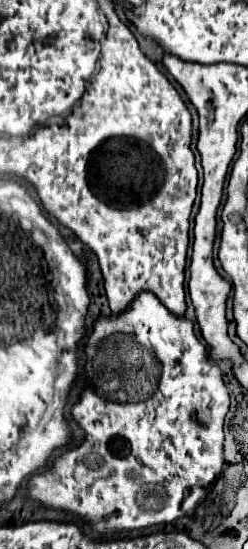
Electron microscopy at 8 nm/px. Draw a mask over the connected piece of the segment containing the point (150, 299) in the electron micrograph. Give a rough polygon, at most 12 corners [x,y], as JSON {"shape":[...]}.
{"shape":[[153,293],[101,317],[85,441],[29,499],[171,523],[223,467],[219,365]]}

